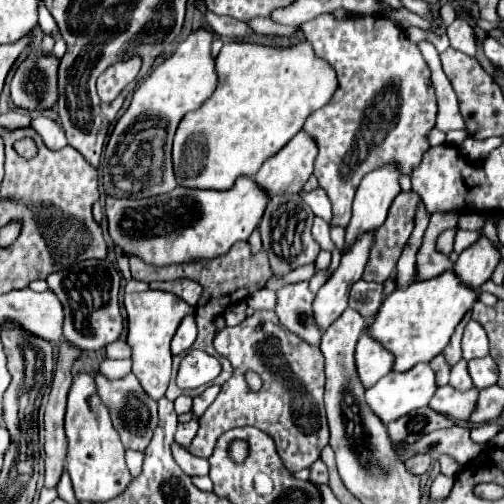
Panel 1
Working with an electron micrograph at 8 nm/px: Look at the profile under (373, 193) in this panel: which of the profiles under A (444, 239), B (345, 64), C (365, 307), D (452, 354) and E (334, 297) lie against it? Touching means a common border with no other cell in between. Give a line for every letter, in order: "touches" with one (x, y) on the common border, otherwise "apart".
A: apart
B: touches (358, 187)
C: apart
D: apart
E: touches (356, 239)

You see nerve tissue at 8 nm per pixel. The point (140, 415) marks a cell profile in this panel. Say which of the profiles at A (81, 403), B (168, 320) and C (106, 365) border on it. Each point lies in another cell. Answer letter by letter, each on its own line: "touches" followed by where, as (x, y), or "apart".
A: touches (108, 413)
B: touches (142, 387)
C: touches (111, 378)

